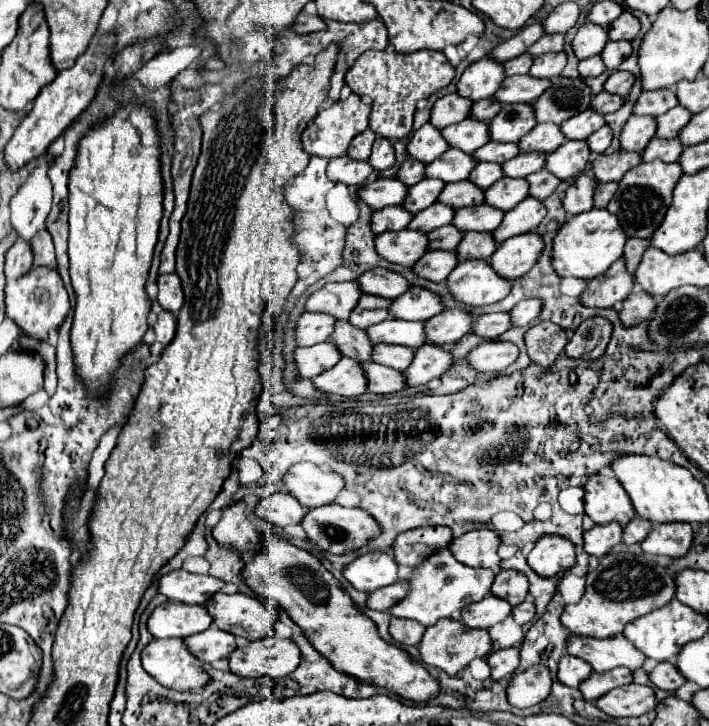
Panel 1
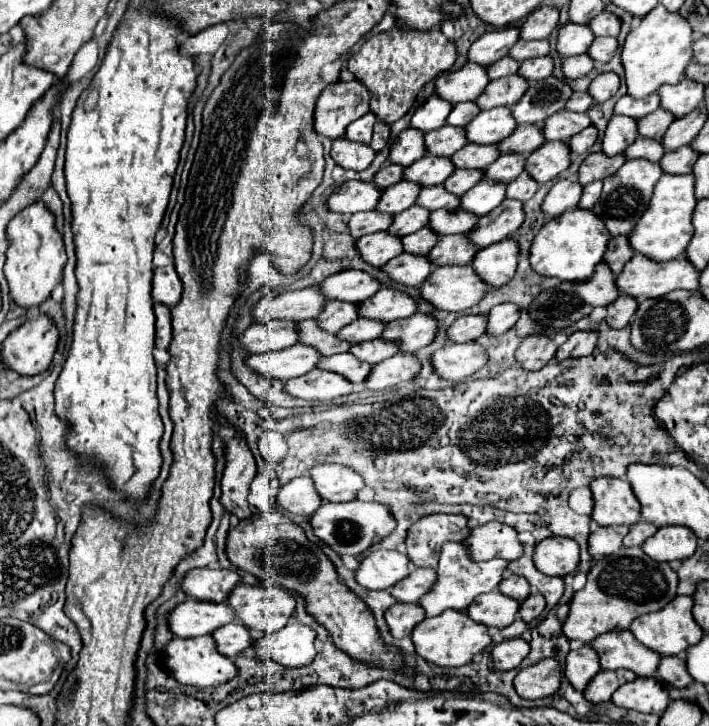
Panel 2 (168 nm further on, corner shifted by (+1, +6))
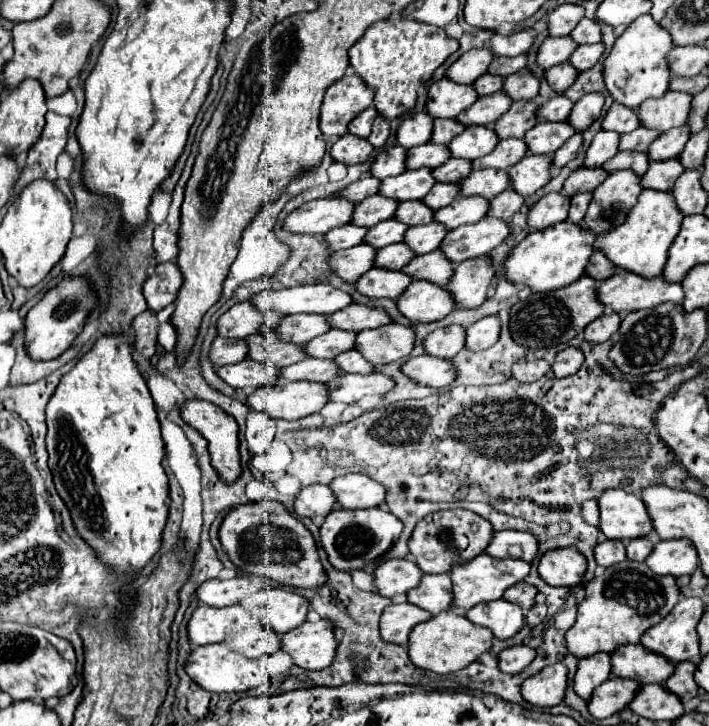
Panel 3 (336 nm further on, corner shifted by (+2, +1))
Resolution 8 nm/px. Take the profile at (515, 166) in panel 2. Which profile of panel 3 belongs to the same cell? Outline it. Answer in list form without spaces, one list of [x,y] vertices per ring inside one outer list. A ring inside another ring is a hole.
[[[480,169],[480,171],[472,171],[470,177],[462,181],[462,195],[482,195],[486,199],[494,199],[508,187],[510,187],[508,171]]]

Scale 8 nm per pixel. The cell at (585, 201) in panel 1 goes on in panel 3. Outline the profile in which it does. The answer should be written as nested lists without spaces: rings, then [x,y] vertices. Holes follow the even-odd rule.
[[[566,193],[544,195],[528,213],[528,225],[532,231],[546,229],[554,223],[566,221],[570,209],[570,197]]]

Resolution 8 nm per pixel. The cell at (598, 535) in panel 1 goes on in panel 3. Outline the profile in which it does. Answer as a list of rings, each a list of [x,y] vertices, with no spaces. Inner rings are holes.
[[[606,539],[604,543],[598,543],[594,549],[594,557],[596,563],[602,567],[610,567],[616,565],[618,561],[626,559],[626,549],[622,541],[614,541],[614,539]]]

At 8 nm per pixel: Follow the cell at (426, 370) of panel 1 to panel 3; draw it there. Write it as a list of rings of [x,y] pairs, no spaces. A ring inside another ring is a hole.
[[[348,373],[338,377],[338,381],[330,381],[330,401],[342,401],[342,403],[356,403],[366,395],[382,395],[388,393],[394,387],[394,379],[384,373]]]

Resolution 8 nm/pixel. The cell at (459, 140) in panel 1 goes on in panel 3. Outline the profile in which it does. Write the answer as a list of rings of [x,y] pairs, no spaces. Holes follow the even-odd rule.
[[[424,143],[408,151],[408,169],[418,169],[418,167],[430,167],[436,169],[444,161],[448,161],[450,149],[448,145],[436,145],[436,143]]]

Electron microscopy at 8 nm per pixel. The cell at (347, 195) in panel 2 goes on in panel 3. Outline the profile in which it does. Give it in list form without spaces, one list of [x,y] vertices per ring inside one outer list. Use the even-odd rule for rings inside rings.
[[[344,197],[316,199],[292,211],[284,221],[284,229],[298,233],[328,233],[338,225],[350,223],[354,207],[356,203]]]

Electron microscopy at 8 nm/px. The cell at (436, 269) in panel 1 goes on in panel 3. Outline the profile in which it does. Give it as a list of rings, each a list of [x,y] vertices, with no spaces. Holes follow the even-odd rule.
[[[374,267],[374,269],[370,269],[370,273],[362,275],[356,281],[356,289],[370,299],[378,299],[378,297],[396,299],[406,291],[406,287],[412,281],[414,281],[414,277],[410,277],[404,271],[390,271],[390,269]]]

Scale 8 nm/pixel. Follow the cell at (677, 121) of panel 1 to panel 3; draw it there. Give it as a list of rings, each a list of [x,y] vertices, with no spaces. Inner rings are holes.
[[[638,127],[636,131],[624,133],[622,141],[620,141],[620,149],[630,149],[630,151],[648,151],[648,147],[652,145],[652,141],[658,137],[660,133],[656,129],[648,129],[648,127]]]

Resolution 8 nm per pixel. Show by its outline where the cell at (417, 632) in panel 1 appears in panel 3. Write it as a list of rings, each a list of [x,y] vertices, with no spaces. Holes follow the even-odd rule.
[[[400,603],[400,605],[388,605],[380,619],[380,637],[388,643],[406,643],[408,633],[414,625],[428,621],[432,615],[418,609],[416,605]]]

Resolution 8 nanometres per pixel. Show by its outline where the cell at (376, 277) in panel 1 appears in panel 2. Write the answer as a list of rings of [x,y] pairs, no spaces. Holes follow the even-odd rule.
[[[359,270],[337,272],[333,276],[327,276],[317,286],[327,300],[341,300],[341,302],[351,302],[351,304],[371,298],[381,288],[381,284],[375,278]]]

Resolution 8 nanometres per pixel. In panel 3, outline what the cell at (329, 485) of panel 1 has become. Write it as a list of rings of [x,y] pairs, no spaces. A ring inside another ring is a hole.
[[[362,473],[336,477],[328,487],[334,493],[336,501],[342,505],[342,509],[378,507],[386,497],[384,487]]]

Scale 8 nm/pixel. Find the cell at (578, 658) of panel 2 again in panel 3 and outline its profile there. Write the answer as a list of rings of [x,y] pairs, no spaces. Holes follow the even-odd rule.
[[[596,653],[592,657],[578,659],[578,669],[574,675],[574,691],[584,701],[590,699],[594,687],[610,677],[610,655]]]

